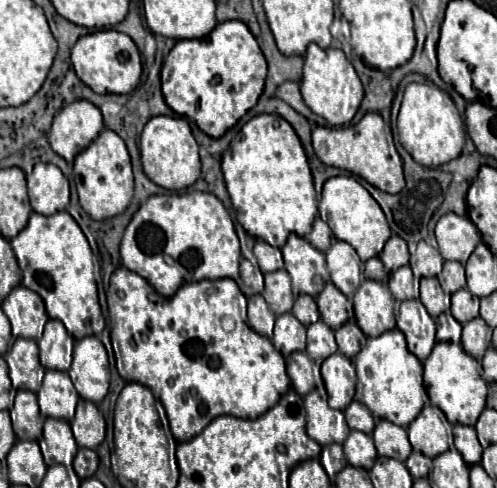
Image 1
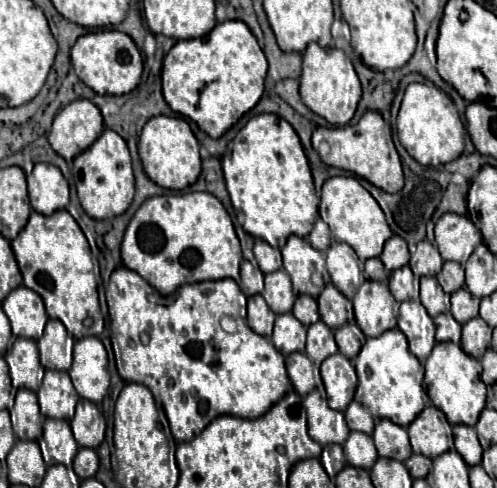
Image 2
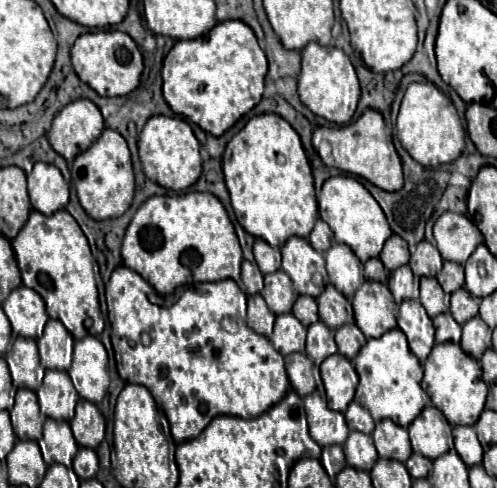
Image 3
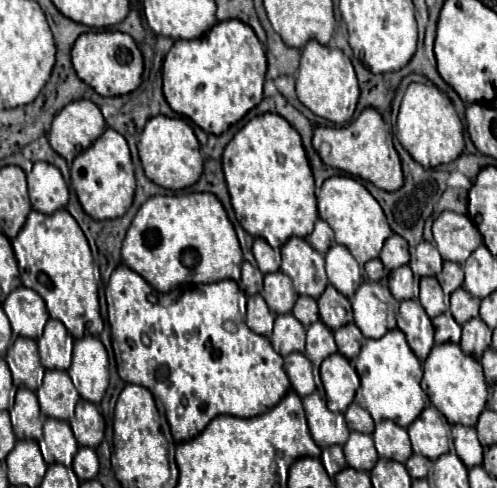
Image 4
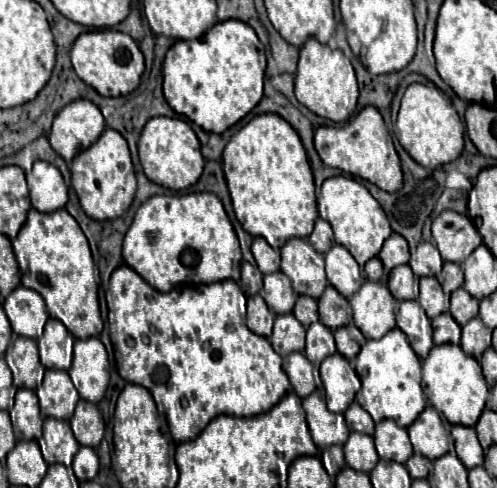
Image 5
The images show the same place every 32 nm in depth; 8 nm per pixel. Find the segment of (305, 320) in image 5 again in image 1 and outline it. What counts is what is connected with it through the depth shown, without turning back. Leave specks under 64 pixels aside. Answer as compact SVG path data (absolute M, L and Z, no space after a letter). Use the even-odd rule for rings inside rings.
M298 296L296 302L294 302L294 308L292 308L292 314L304 326L310 326L310 324L314 324L314 322L320 320L320 312L318 312L316 300L312 296Z

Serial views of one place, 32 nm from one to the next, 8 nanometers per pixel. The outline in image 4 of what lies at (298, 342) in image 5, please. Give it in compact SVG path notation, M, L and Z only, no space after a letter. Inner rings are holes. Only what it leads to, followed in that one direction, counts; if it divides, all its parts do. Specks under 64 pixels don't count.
M280 314L276 318L276 328L270 336L276 352L280 352L282 356L288 356L292 352L304 352L304 340L306 328L292 314Z

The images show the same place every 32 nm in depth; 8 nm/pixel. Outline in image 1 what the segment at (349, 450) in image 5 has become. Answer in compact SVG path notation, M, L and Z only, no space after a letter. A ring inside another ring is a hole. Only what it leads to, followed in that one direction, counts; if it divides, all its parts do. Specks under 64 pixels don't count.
M352 430L350 436L346 438L346 442L342 444L344 446L344 456L346 460L356 466L356 468L364 468L364 470L370 470L372 464L376 462L376 448L372 444L372 436L370 434L364 434L364 432L358 432L358 430Z

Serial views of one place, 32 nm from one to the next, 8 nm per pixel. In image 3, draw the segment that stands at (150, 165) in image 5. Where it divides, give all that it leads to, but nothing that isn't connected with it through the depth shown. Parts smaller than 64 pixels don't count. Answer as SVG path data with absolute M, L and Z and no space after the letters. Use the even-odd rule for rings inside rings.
M154 116L146 122L140 138L138 138L138 154L144 166L144 174L168 190L184 190L192 186L200 172L200 142L196 140L190 124L184 118L170 118L170 116Z

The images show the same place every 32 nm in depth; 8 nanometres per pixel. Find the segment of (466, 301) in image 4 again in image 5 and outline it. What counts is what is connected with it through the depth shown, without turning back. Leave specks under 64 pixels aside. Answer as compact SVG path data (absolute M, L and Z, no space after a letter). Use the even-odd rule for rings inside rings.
M458 288L456 292L452 292L452 298L450 298L450 312L454 316L454 320L464 326L468 320L476 318L478 316L478 306L480 302L470 296L464 288Z

